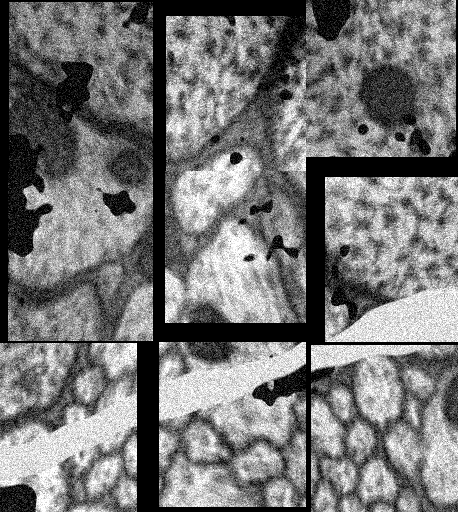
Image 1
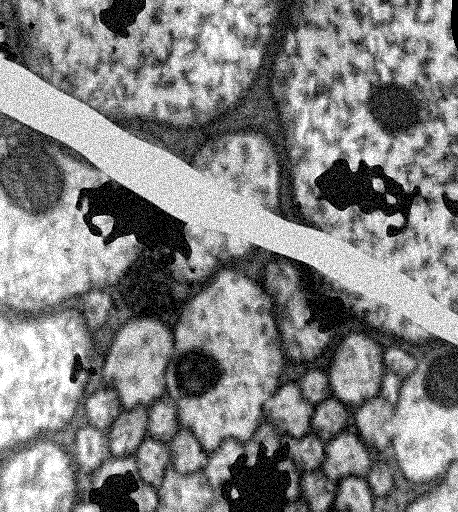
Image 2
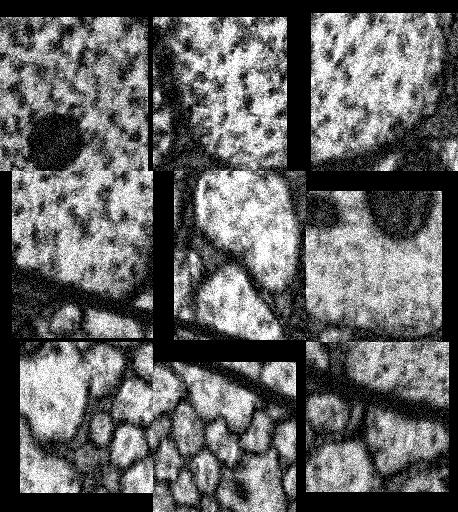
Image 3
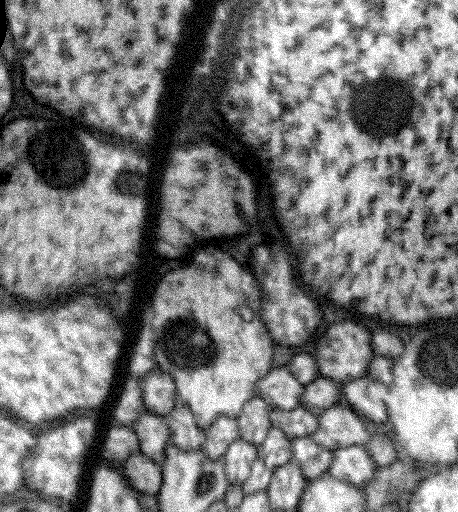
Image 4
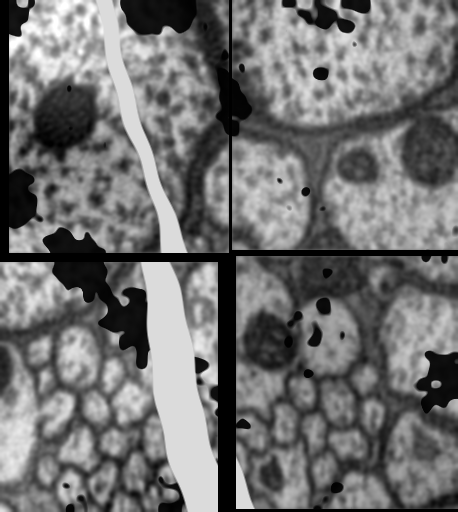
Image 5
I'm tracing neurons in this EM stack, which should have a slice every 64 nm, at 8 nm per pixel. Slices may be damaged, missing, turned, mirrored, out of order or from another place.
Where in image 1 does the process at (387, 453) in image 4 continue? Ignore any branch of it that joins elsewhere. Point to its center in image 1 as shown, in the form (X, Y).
(409, 508)

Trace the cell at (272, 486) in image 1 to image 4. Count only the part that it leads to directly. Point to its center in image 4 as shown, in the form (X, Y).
(240, 457)

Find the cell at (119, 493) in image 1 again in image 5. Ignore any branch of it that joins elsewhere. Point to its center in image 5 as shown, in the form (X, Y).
(323, 470)

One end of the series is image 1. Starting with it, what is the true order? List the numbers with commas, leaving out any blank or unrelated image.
1, 2, 3, 4, 5

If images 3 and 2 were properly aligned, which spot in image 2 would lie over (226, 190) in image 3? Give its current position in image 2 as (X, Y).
(249, 165)

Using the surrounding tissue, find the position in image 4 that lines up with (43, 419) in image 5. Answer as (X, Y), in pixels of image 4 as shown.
(381, 402)

